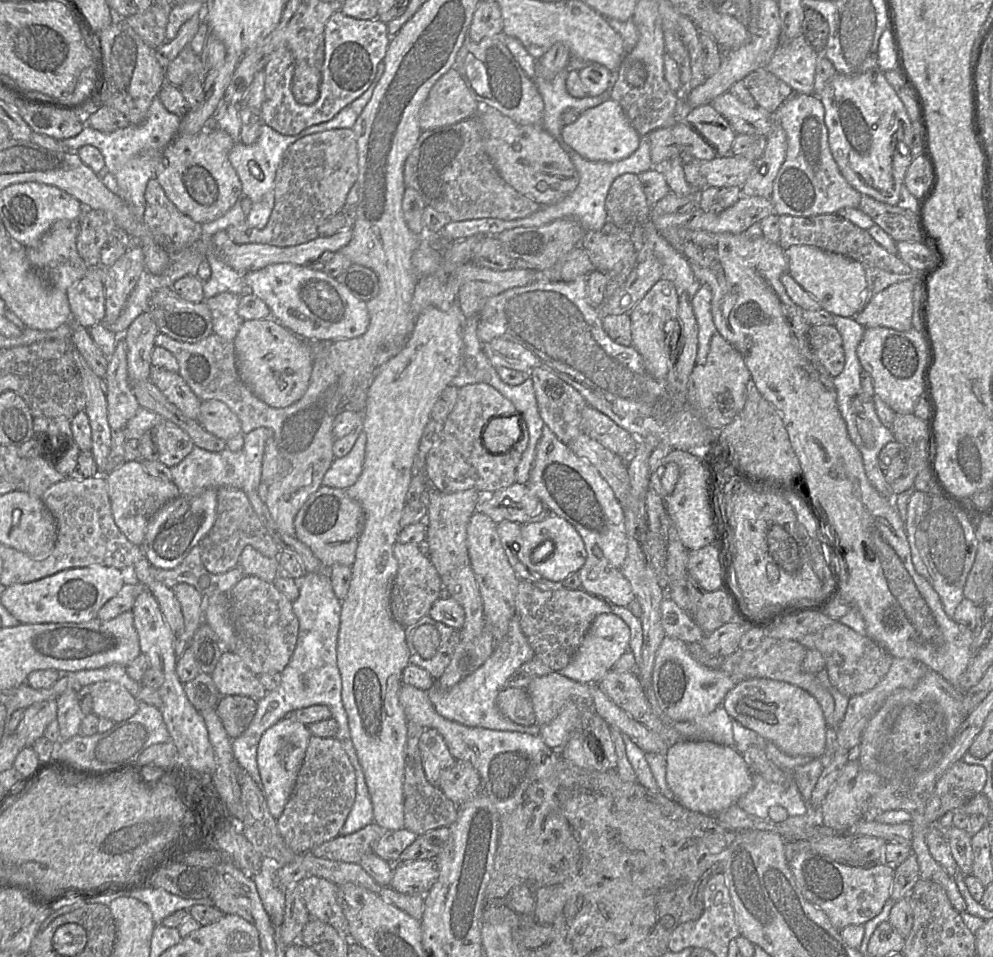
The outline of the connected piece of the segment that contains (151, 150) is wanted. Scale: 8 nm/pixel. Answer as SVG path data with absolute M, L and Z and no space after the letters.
M157 95L148 109L146 119L140 124L130 124L110 133L85 125L75 137L58 141L62 141L67 152L77 152L85 145L98 148L104 157L104 173L108 174L113 191L129 205L136 218L142 220L146 205L146 186L151 179L156 179L156 168L162 151L178 135L181 119L182 117L169 112Z

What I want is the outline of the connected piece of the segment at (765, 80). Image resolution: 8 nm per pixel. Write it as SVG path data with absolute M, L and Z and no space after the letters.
M758 69L751 72L743 79L743 83L754 98L757 105L771 115L775 114L778 108L793 94L799 94L794 93L790 86L766 69Z

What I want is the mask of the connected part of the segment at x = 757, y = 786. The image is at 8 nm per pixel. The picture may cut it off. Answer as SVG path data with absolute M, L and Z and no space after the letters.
M767 742L763 751L767 758L778 769L779 779L773 781L767 781L759 774L752 774L753 784L751 789L742 797L737 800L737 804L745 812L752 814L760 818L768 817L768 810L771 806L779 805L784 807L789 816L802 816L809 812L810 807L803 798L797 784L794 779L794 771L797 767L802 766L810 762L812 759L816 759L808 756L790 756L782 752L772 742Z

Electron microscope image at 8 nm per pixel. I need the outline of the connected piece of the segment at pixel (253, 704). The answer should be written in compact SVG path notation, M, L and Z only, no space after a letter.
M232 695L220 698L216 713L231 739L242 735L250 725L257 710L257 701L250 697Z

